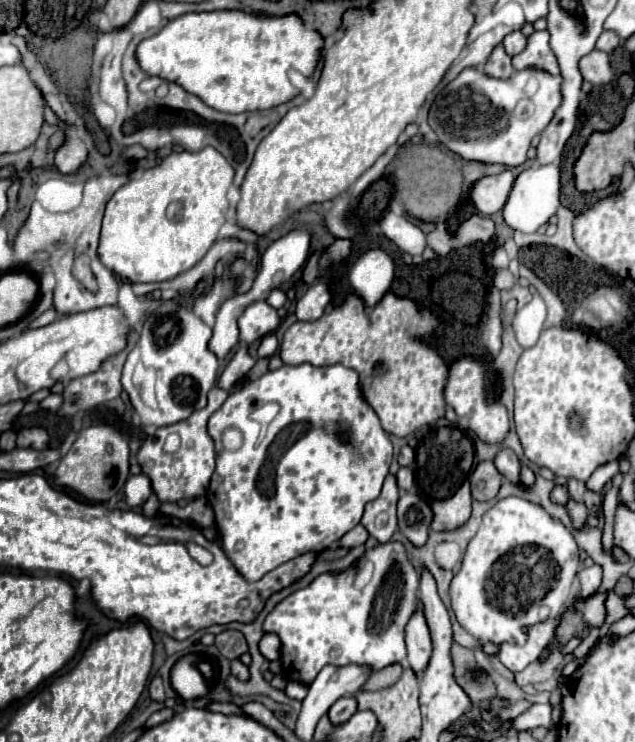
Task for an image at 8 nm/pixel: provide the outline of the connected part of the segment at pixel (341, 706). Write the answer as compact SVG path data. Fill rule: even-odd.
M348 696L348 698L340 698L328 712L332 724L340 724L340 722L346 722L354 712L356 712L356 698L354 696Z

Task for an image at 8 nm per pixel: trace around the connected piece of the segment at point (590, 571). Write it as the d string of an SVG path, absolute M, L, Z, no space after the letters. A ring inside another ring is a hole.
M592 564L588 568L584 568L578 576L580 584L582 584L582 596L588 598L592 596L598 588L600 588L600 582L602 582L602 568L598 564Z

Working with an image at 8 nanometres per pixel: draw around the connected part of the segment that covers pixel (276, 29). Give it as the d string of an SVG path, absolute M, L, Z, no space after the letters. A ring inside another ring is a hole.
M222 10L222 12L200 12L200 14L182 14L170 20L160 32L144 38L136 46L136 60L148 76L158 76L162 80L182 86L186 92L198 96L208 106L240 114L252 110L266 110L278 104L284 104L300 94L300 90L290 82L288 72L296 70L302 76L312 76L318 58L322 56L324 40L312 30L300 26L300 18L272 18L272 16L254 16L242 10Z

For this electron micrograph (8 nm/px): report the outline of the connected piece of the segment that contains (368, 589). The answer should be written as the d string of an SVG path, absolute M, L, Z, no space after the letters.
M402 542L378 544L362 554L362 558L342 572L324 572L316 576L306 588L294 590L282 602L278 602L272 612L264 618L264 632L274 632L280 638L280 662L282 676L290 682L312 684L318 672L326 664L346 666L360 664L368 666L372 672L382 670L390 664L398 664L406 658L404 628L410 616L418 610L418 572L406 556Z

